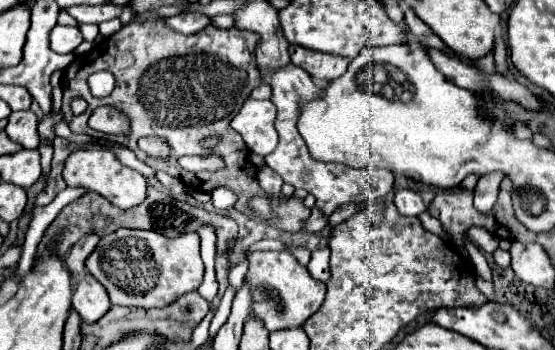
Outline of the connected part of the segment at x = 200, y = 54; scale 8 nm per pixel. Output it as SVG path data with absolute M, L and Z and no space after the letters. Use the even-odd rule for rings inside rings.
M164 16L150 18L146 22L130 22L120 32L104 38L98 46L94 46L86 54L76 54L74 62L64 70L62 88L62 112L76 134L90 134L88 118L92 110L98 106L112 106L122 110L130 118L130 134L128 136L114 136L126 144L136 156L156 170L164 170L166 174L178 178L192 190L212 192L214 188L228 186L238 194L238 202L234 204L236 210L248 214L246 204L252 194L262 194L256 178L256 168L248 160L250 150L244 146L244 140L236 130L232 130L230 122L250 96L250 90L262 82L262 74L256 66L256 46L260 36L248 30L220 30L216 26L208 26L196 34L180 34L164 24ZM226 62L238 72L226 72ZM100 70L110 70L116 78L116 88L106 98L96 98L90 94L88 76ZM82 98L88 102L86 114L72 118L72 100ZM218 134L222 136L218 148L214 150L216 156L224 160L224 168L216 172L188 172L178 164L178 158L184 154L192 156L208 156L210 152L200 146L204 136ZM142 136L158 136L170 144L170 156L162 162L148 154L142 154L138 148L138 138Z

